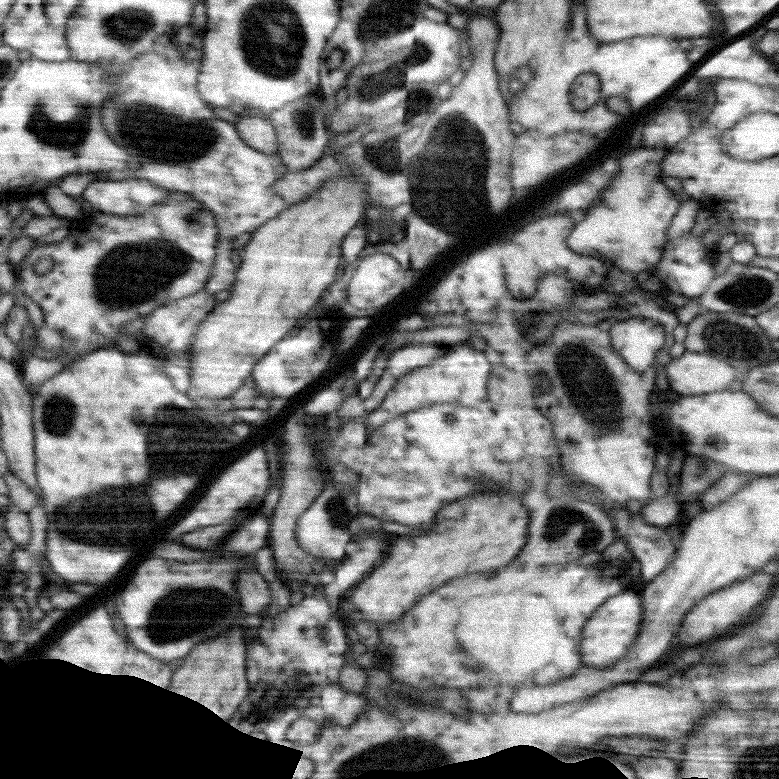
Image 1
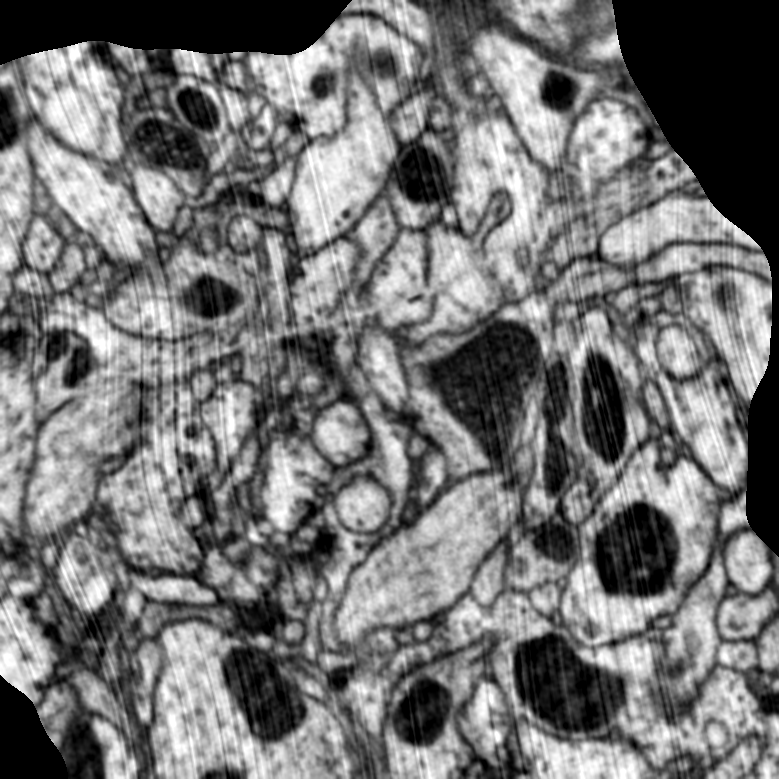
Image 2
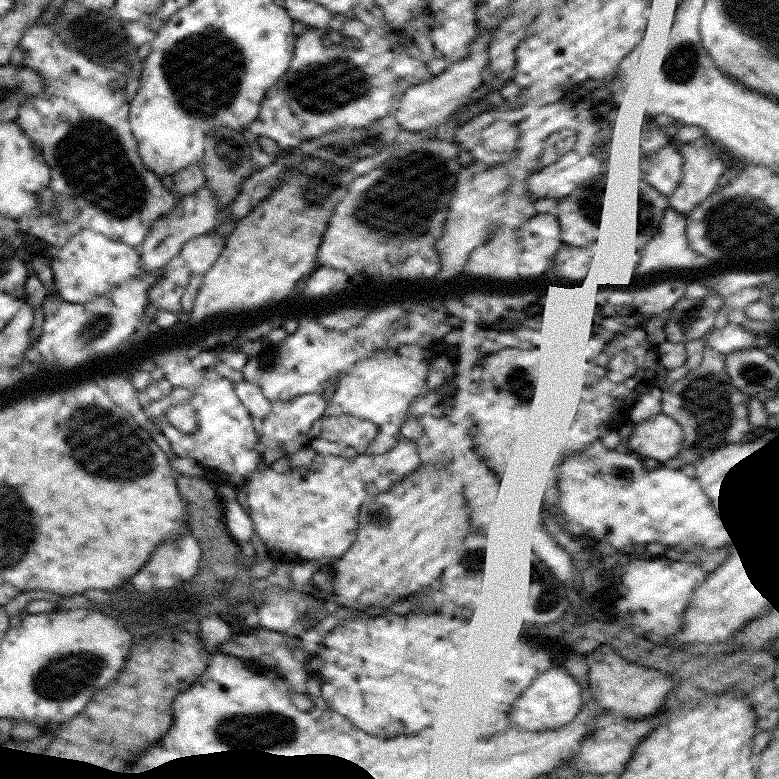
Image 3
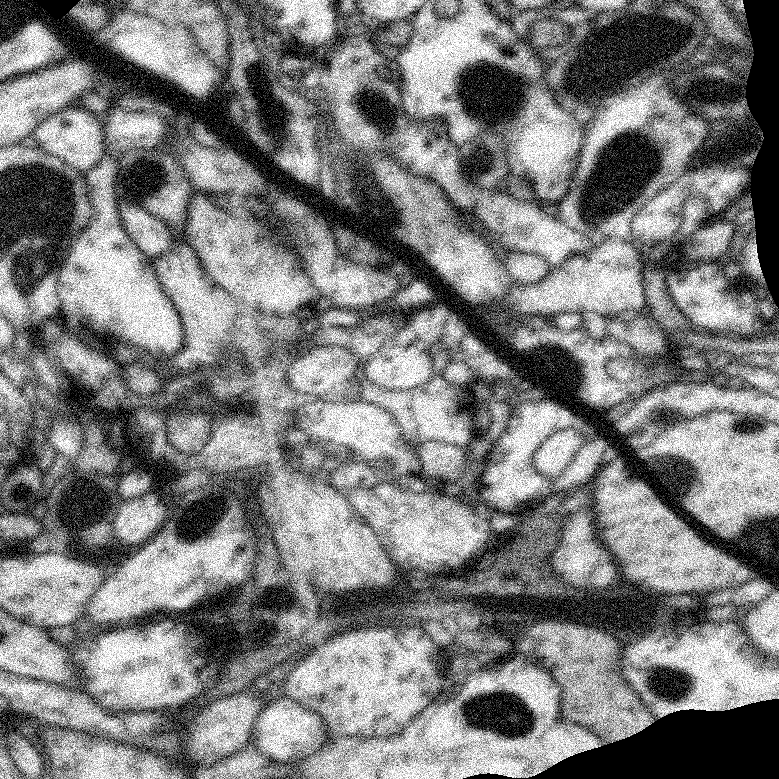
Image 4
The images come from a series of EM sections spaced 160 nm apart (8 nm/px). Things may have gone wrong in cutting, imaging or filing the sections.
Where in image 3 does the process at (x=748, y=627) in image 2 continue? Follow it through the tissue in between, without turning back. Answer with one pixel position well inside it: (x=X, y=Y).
(x=134, y=3)

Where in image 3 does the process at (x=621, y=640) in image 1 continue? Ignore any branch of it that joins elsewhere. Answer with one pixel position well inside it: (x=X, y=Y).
(x=553, y=699)

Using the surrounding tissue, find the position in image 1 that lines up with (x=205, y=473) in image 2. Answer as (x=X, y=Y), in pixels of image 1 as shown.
(x=392, y=412)

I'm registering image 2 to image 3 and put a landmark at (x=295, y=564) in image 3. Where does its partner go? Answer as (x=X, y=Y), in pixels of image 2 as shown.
(x=109, y=543)

